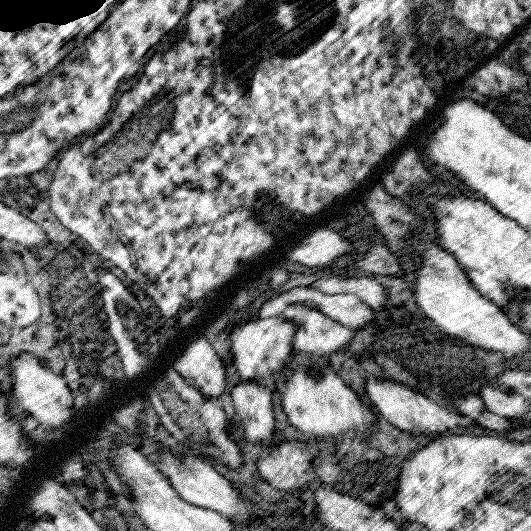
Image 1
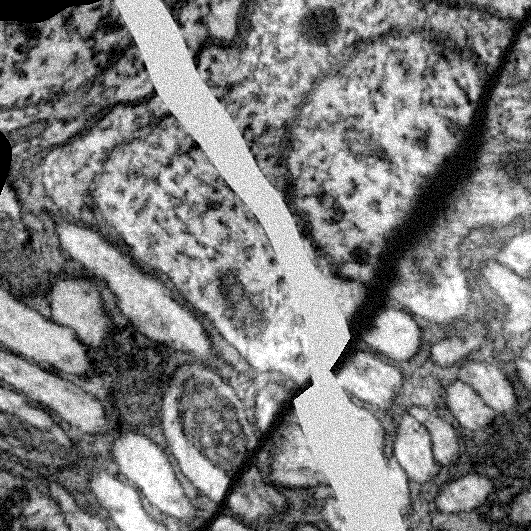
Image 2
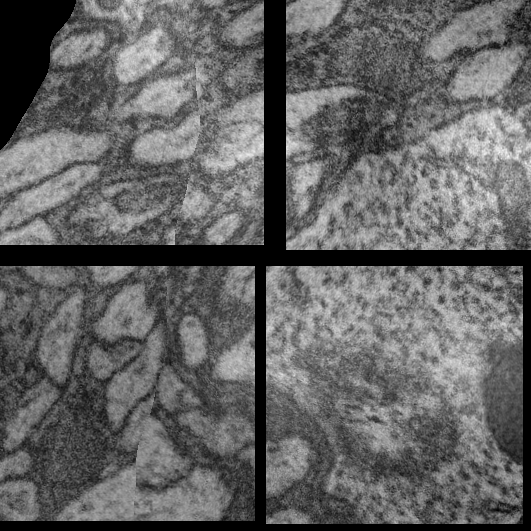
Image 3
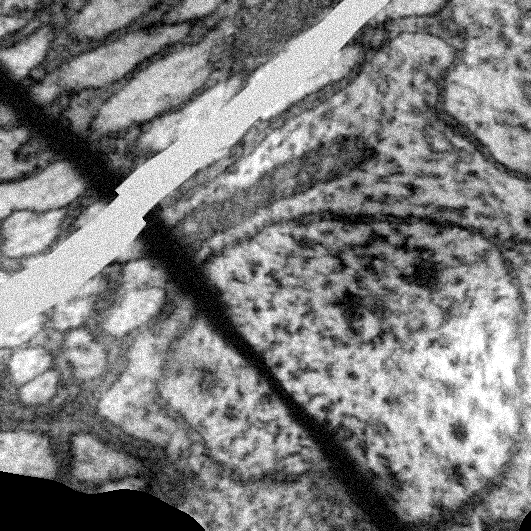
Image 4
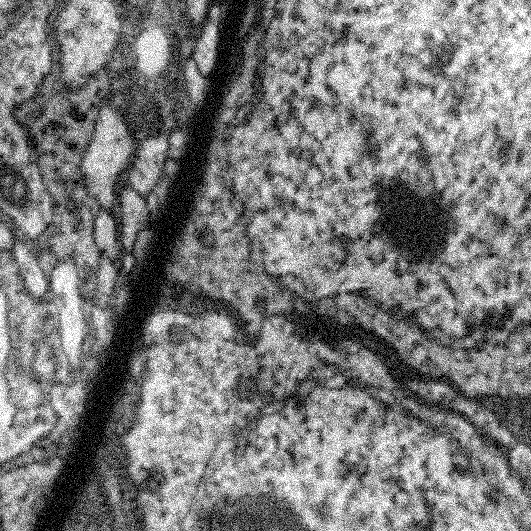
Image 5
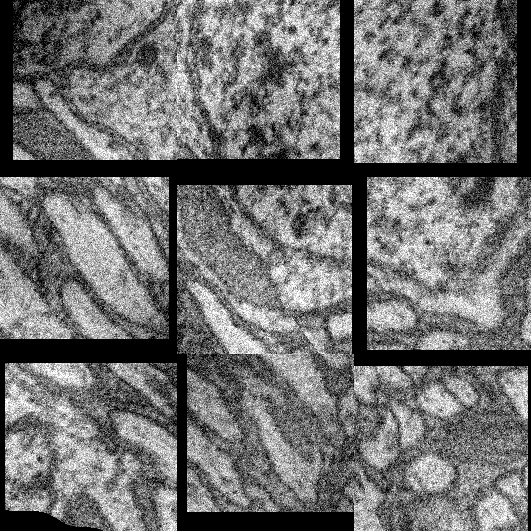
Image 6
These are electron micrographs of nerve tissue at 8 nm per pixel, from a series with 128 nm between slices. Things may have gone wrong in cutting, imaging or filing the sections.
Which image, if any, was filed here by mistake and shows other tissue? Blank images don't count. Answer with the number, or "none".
5

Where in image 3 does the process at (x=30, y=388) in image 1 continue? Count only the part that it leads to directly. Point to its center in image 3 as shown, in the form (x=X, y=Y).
(x=307, y=15)

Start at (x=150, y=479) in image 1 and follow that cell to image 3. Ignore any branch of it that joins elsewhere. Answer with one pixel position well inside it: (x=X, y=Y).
(x=23, y=164)

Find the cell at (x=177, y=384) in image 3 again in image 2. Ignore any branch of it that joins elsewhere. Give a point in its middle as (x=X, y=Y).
(x=445, y=354)

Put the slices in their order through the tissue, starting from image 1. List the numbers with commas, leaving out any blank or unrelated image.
1, 3, 2, 6, 4

